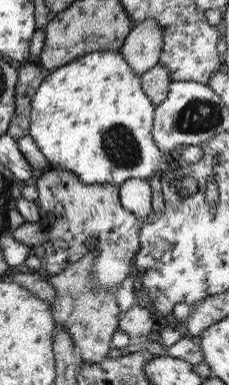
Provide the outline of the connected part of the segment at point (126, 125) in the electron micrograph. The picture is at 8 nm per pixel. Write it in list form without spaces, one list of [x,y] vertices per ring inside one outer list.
[[[99,50],[92,51],[84,56],[71,60],[68,64],[60,65],[54,71],[42,79],[38,89],[32,95],[31,109],[29,114],[29,134],[30,138],[36,143],[40,152],[46,157],[50,164],[50,168],[56,170],[62,169],[76,175],[83,183],[86,184],[113,184],[120,186],[128,178],[148,179],[153,176],[154,171],[160,164],[161,157],[166,157],[161,154],[161,150],[156,146],[152,138],[152,123],[154,105],[151,100],[142,92],[140,88],[140,77],[125,63],[124,57],[119,51]]]

